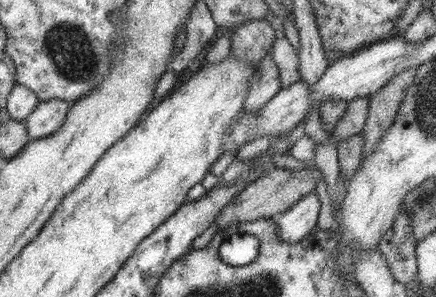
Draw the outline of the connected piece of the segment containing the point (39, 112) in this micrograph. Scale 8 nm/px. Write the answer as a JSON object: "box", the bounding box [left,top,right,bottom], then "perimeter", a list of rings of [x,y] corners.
{"box":[25,99,71,140],"perimeter":[[[59,99],[39,102],[25,119],[30,140],[41,139],[57,131],[68,114],[71,103]]]}

